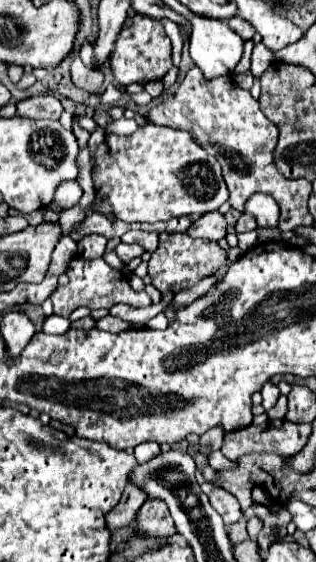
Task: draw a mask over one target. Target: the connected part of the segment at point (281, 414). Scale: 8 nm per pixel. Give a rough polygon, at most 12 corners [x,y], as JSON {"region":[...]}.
{"region":[[281,395],[270,412],[270,420],[285,418],[287,397]]}

